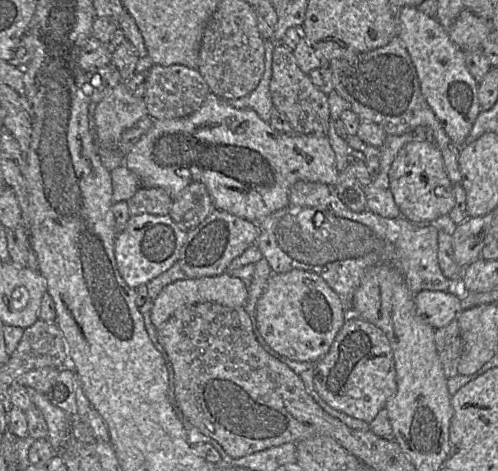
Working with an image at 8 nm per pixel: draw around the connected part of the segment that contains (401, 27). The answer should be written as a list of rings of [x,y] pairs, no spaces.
[[[404,6],[399,8],[397,10],[397,20],[397,35],[404,42],[415,66],[421,92],[425,100],[443,125],[446,134],[452,142],[459,147],[466,145],[465,140],[482,109],[478,99],[479,83],[476,82],[466,67],[465,53],[451,41],[447,28],[444,28],[436,18],[421,12],[418,7]]]

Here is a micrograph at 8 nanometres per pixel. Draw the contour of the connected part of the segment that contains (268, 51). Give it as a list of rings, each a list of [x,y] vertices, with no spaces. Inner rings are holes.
[[[273,39],[264,40],[265,44],[265,69],[263,76],[254,91],[250,94],[229,101],[237,109],[251,109],[258,116],[269,124],[269,119],[273,109],[273,103],[270,94],[270,81],[272,78],[272,60],[273,52],[277,43]]]

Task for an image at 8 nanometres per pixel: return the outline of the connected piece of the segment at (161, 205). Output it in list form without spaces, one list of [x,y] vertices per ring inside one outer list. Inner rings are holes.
[[[141,186],[127,202],[131,216],[139,214],[169,215],[173,199],[161,188]]]

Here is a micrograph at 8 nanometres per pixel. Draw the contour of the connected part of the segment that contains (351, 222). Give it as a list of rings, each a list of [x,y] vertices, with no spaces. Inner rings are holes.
[[[298,181],[290,189],[287,206],[268,215],[258,225],[260,233],[255,245],[268,261],[273,274],[294,269],[316,273],[343,300],[351,300],[367,268],[382,264],[397,269],[403,275],[412,294],[423,290],[451,291],[451,286],[454,285],[444,276],[438,264],[439,229],[434,223],[415,224],[402,216],[385,218],[369,210],[353,212],[338,197],[336,186]]]

